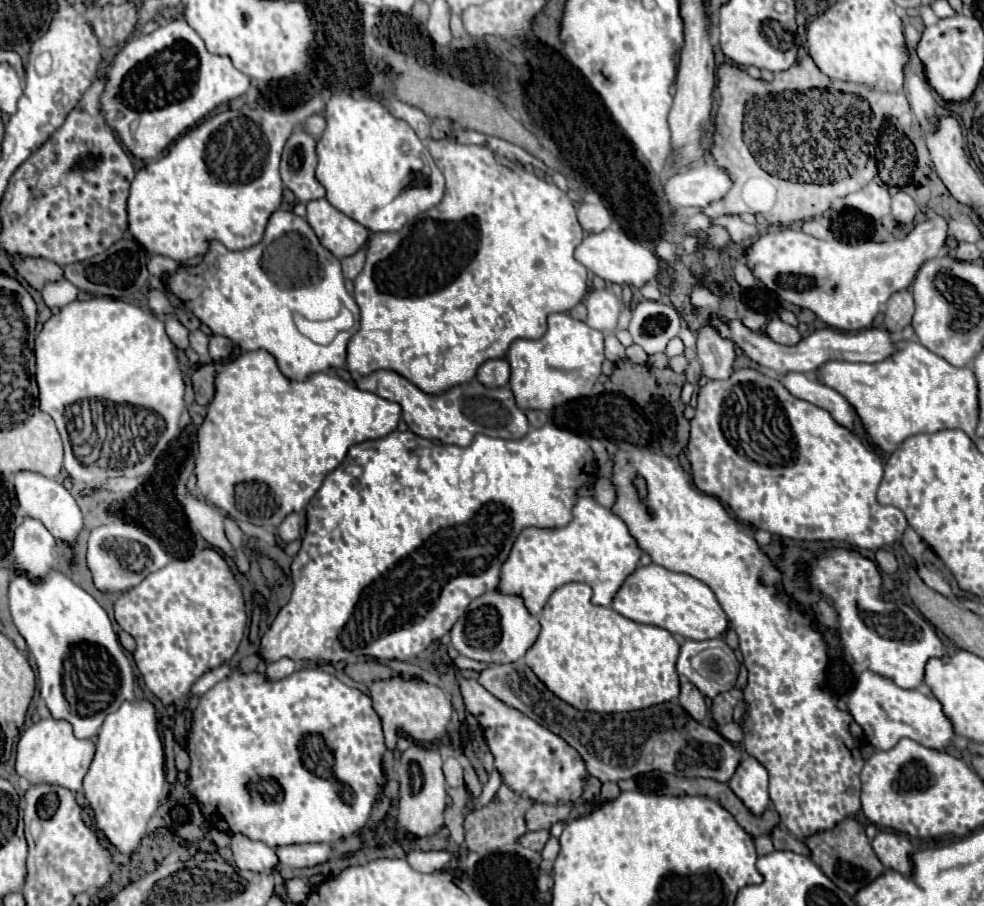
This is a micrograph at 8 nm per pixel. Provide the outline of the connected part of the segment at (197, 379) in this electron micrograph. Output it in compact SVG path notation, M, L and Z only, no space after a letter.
M205 363L199 365L195 371L191 371L191 383L195 391L195 401L199 405L207 405L213 395L213 377L215 377L215 365Z

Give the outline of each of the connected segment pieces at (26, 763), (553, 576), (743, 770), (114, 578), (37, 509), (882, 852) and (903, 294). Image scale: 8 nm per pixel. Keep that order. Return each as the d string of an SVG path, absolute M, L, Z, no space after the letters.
M41 719L25 729L17 743L17 773L29 783L55 783L71 791L81 791L81 781L91 765L95 745L85 739L75 739L73 727L67 721Z
M579 497L573 507L573 519L567 527L551 531L527 527L517 535L511 553L501 567L497 591L505 595L519 595L533 617L541 613L549 595L557 587L571 581L587 583L593 589L593 605L611 605L615 591L623 585L623 579L635 571L639 557L641 551L629 535L627 525L595 499Z
M751 755L741 759L737 771L729 779L729 787L755 815L761 815L769 805L767 769Z
M117 519L109 525L91 529L87 541L87 567L93 575L93 585L103 593L123 593L139 585L151 571L157 571L167 563L169 555L163 551L159 541L137 525Z
M31 471L15 473L13 483L15 483L19 507L25 511L25 515L41 521L59 543L63 543L65 547L73 547L77 543L79 531L83 529L83 515L81 515L79 505L71 497L71 493L59 481L47 479L39 473L31 473Z
M879 831L873 837L871 845L885 869L893 869L903 875L907 875L907 871L911 871L911 859L907 859L907 855L911 855L911 851L915 851L915 849L911 847L911 843L905 835L891 833L891 831Z
M897 291L895 295L891 295L891 299L887 301L887 309L885 309L885 317L883 317L883 329L889 331L891 335L899 335L913 317L913 295L909 291Z

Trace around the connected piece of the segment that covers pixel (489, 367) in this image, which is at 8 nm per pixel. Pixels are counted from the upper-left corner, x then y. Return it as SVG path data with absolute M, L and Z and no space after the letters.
M491 359L477 369L475 379L485 387L505 387L509 383L509 373L509 363L505 359Z

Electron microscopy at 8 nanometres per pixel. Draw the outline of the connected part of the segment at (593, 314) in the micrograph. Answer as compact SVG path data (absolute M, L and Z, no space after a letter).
M593 289L587 297L587 311L589 311L589 317L587 317L589 327L603 333L613 333L617 329L621 303L609 289L603 289L603 291Z

